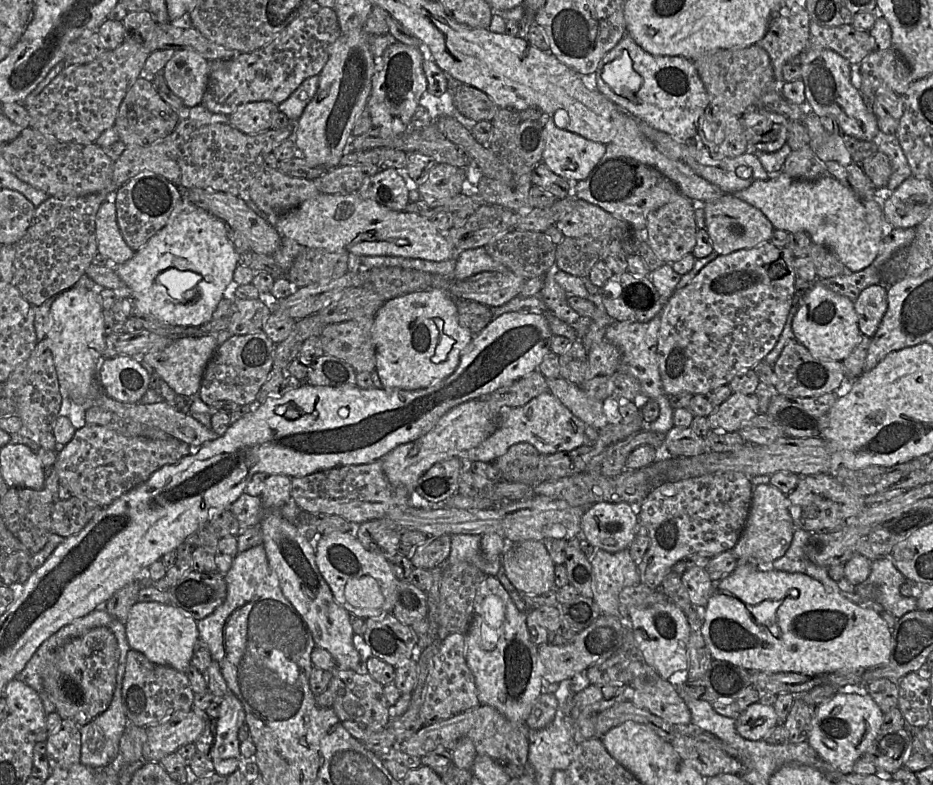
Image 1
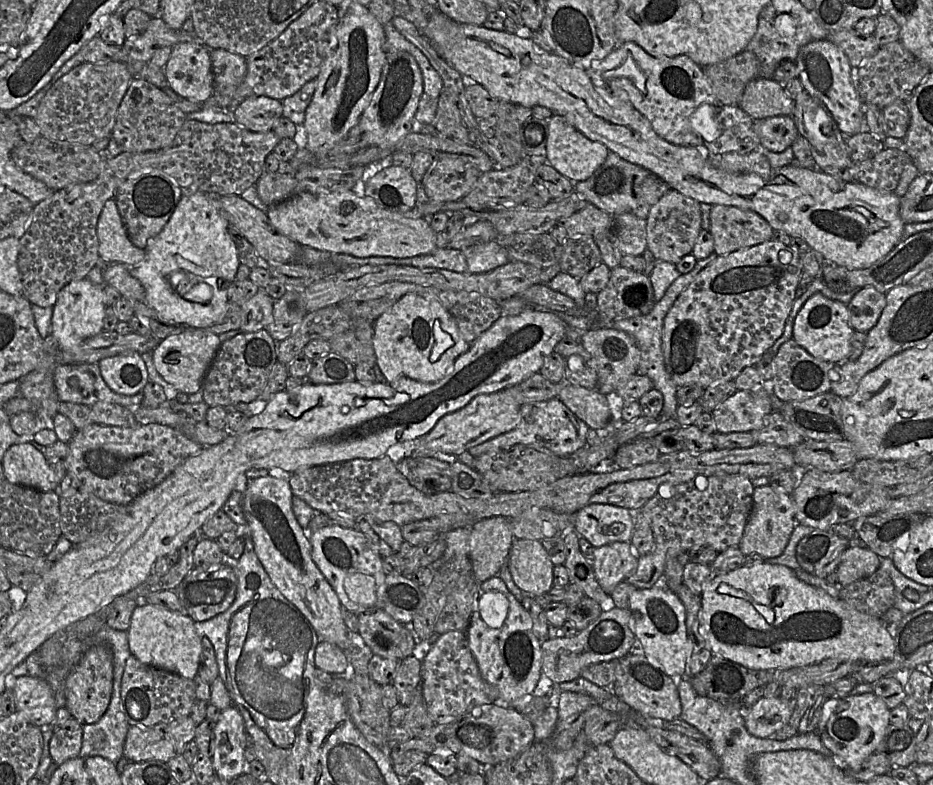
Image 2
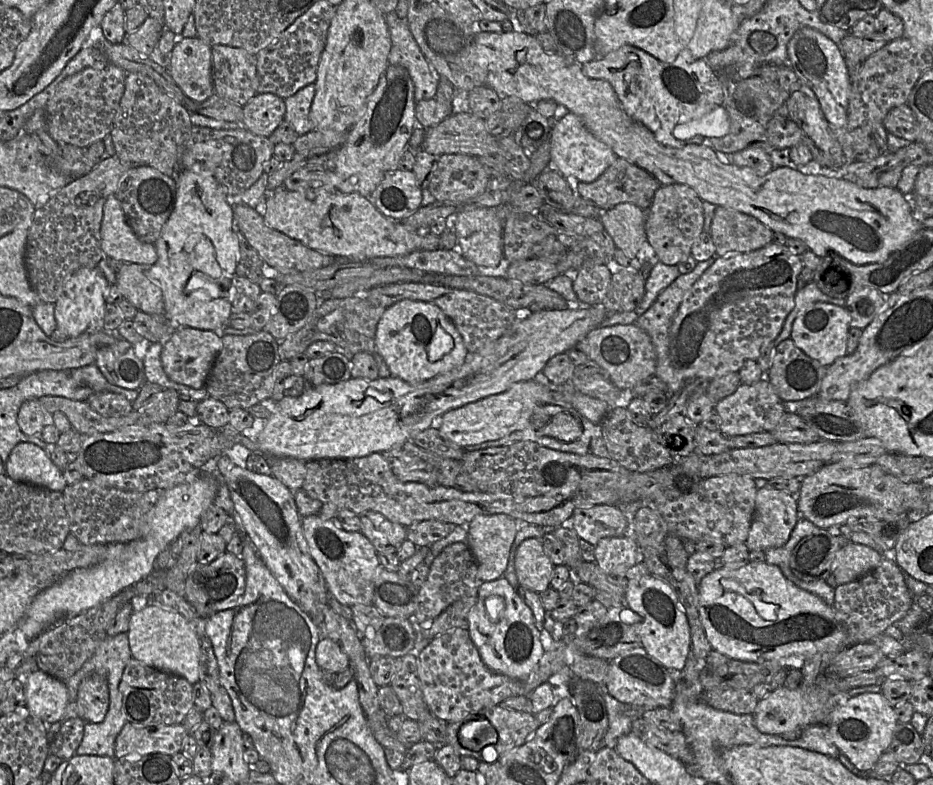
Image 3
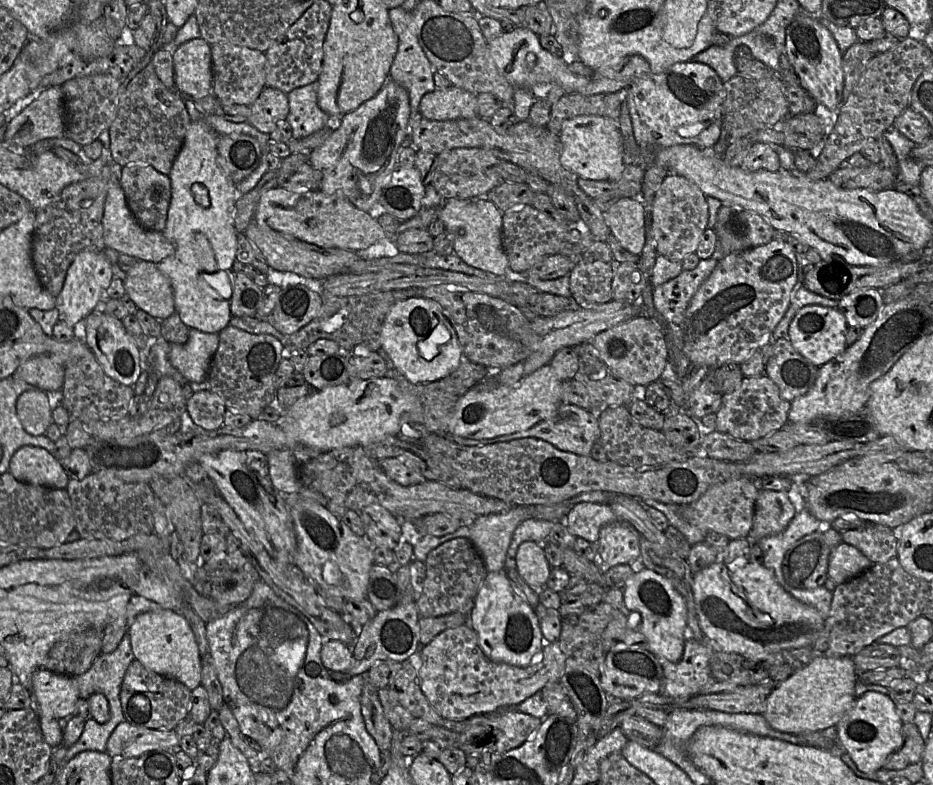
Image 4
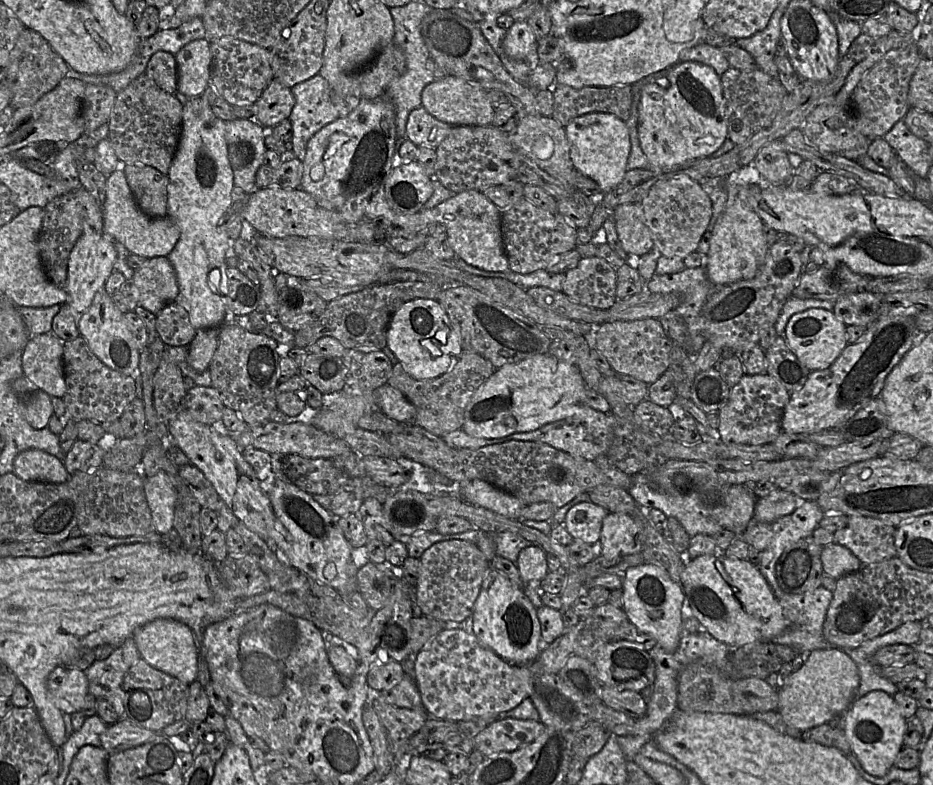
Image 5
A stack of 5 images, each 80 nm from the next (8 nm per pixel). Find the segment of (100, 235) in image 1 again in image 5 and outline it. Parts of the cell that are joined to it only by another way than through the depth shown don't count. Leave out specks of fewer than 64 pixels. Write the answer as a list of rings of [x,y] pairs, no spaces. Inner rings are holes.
[[[120,167],[107,176],[104,233],[112,240],[124,244],[130,253],[147,258],[167,257],[180,237],[180,230],[170,217],[152,218],[141,211],[126,180],[124,169]]]

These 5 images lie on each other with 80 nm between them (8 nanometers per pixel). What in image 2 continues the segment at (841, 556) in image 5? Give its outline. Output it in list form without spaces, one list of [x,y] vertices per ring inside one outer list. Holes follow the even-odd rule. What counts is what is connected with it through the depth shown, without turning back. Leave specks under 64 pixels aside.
[[[851,544],[836,569],[840,587],[872,575],[880,567],[881,558],[862,544]]]

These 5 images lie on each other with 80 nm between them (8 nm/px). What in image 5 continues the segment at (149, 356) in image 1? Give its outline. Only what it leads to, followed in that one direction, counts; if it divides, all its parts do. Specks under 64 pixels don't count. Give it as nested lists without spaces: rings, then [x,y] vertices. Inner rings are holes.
[[[198,329],[188,345],[188,364],[198,372],[209,369],[218,345],[216,329]]]

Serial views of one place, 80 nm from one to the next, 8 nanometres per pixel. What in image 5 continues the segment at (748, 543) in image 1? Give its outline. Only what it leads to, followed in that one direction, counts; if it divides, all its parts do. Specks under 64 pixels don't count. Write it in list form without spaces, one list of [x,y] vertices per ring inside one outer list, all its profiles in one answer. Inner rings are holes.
[[[778,489],[766,497],[758,498],[754,518],[763,523],[772,523],[791,514],[798,504],[798,498],[792,492]]]

